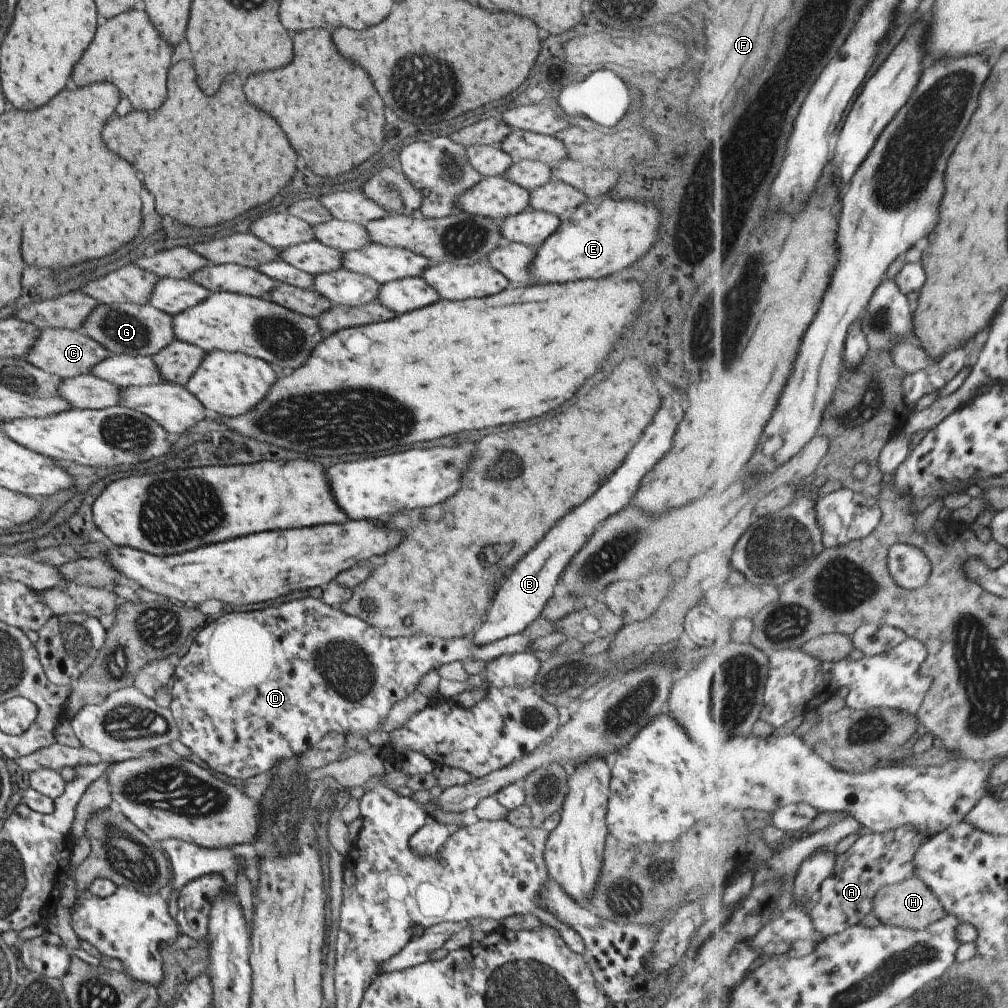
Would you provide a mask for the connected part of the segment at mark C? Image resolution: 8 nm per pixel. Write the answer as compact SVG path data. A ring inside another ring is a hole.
M44 329L41 330L41 335L24 359L46 372L60 376L60 378L71 379L90 374L91 369L110 356L112 353L103 344L88 337L80 330Z

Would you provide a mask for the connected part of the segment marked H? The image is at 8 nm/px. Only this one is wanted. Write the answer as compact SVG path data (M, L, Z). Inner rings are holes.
M914 874L898 884L882 889L875 900L875 913L887 925L926 930L936 921L942 920L948 914L948 910L928 883L924 882L918 874Z

